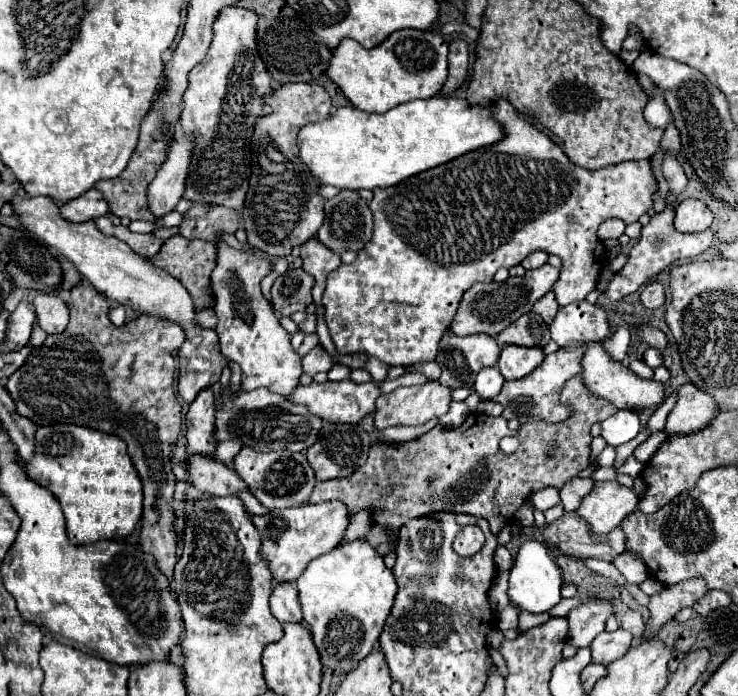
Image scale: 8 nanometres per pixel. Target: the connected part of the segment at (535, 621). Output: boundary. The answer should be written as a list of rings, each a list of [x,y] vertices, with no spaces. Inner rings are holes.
[[[522,611],[522,613],[520,613],[520,629],[522,629],[522,631],[528,631],[528,629],[532,629],[532,627],[538,627],[538,625],[546,623],[548,619],[550,619],[550,615],[546,615],[546,613],[532,615],[532,613]]]

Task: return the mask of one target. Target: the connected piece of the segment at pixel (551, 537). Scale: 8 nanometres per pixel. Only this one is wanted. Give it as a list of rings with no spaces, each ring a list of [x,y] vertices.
[[[564,513],[564,517],[560,517],[558,521],[546,525],[542,535],[550,549],[560,549],[560,553],[576,557],[576,559],[594,557],[594,559],[602,559],[602,561],[612,561],[614,557],[625,551],[626,538],[620,526],[608,535],[592,535],[590,527],[586,523],[582,523],[582,519],[576,513]]]

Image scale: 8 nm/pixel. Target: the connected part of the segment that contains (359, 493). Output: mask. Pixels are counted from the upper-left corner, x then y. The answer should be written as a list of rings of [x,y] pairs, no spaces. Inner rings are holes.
[[[580,375],[566,381],[560,401],[574,409],[574,415],[562,423],[532,421],[520,425],[520,429],[512,433],[504,417],[490,417],[474,411],[456,429],[436,425],[414,441],[376,441],[370,447],[366,463],[354,475],[318,481],[306,503],[342,501],[346,503],[350,517],[358,511],[370,511],[372,529],[364,541],[370,541],[370,545],[382,555],[394,551],[400,527],[410,519],[432,515],[436,511],[482,517],[490,523],[490,531],[496,535],[508,525],[516,511],[528,503],[532,493],[546,487],[560,491],[572,477],[590,465],[590,425],[604,421],[618,411],[606,399],[593,396]],[[506,435],[516,435],[520,441],[514,455],[506,455],[498,445]]]

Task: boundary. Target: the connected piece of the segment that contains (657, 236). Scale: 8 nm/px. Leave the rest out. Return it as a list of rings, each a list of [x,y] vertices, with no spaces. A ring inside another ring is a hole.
[[[668,205],[662,213],[654,215],[650,219],[650,223],[646,227],[642,227],[642,235],[640,235],[640,241],[630,249],[630,257],[628,257],[628,263],[624,265],[622,271],[614,273],[606,285],[606,297],[610,301],[618,301],[634,291],[638,291],[640,285],[644,285],[646,279],[654,277],[656,273],[660,273],[664,267],[668,267],[670,263],[678,261],[678,259],[686,259],[686,257],[696,257],[700,253],[704,253],[712,241],[714,241],[714,233],[712,231],[706,231],[706,233],[678,233],[672,225],[674,221],[674,205]]]

